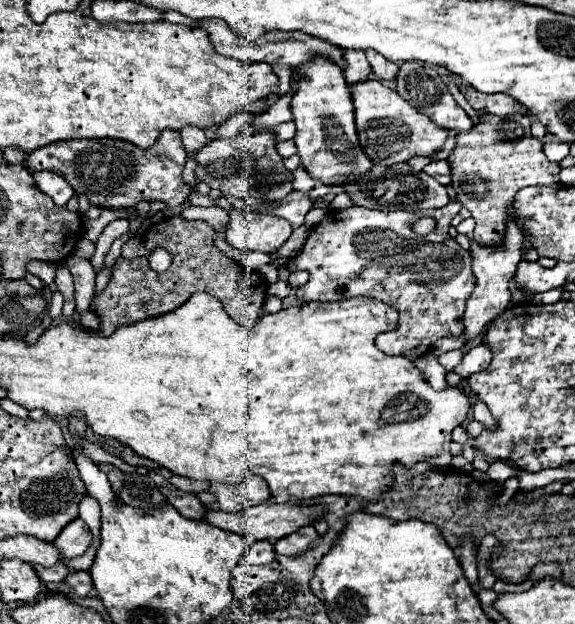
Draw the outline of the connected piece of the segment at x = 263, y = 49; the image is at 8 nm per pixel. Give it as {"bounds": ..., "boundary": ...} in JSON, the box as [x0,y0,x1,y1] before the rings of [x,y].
{"bounds":[200,18,346,68],"boundary":[[[214,18],[214,20],[202,20],[200,26],[210,34],[210,40],[214,42],[214,48],[220,52],[220,54],[226,54],[230,58],[238,58],[242,62],[268,62],[268,64],[288,64],[292,68],[296,68],[298,64],[304,64],[308,62],[310,58],[314,56],[324,56],[328,58],[330,62],[334,62],[336,66],[340,68],[346,68],[346,60],[344,60],[344,50],[322,40],[322,38],[316,38],[316,36],[310,36],[310,34],[304,34],[304,32],[282,32],[282,30],[272,30],[272,32],[266,32],[262,36],[258,36],[254,42],[248,42],[246,38],[238,36],[238,32],[234,32],[226,22]]]}

